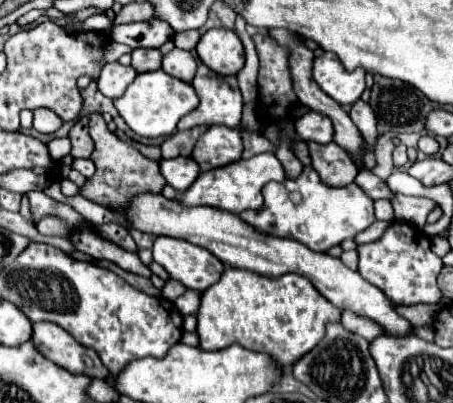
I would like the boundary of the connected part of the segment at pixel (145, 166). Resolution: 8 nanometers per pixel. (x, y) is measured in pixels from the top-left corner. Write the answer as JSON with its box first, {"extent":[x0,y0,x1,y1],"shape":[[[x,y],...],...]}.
{"extent":[79,113,159,207],"shape":[[[91,113],[89,117],[89,133],[95,141],[95,153],[91,155],[91,161],[97,165],[95,177],[87,179],[87,183],[79,189],[79,193],[103,207],[123,207],[135,193],[153,191],[159,193],[159,163],[143,157],[133,147],[117,141],[117,137],[107,129],[105,119],[101,119],[101,113]]]}

